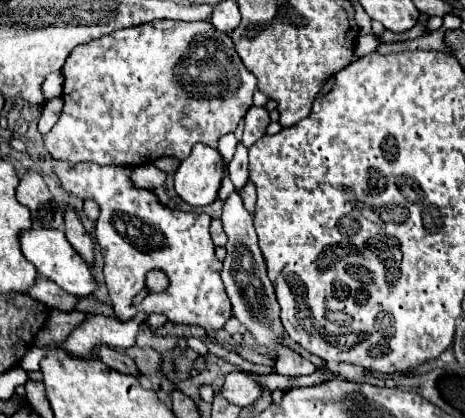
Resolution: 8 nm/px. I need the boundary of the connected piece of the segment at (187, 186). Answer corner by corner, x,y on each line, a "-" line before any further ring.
195,144
189,158
183,160
175,172
175,192
191,206
207,206
217,200
223,170
225,170
225,164
223,164
223,158
217,150
213,150
205,144

